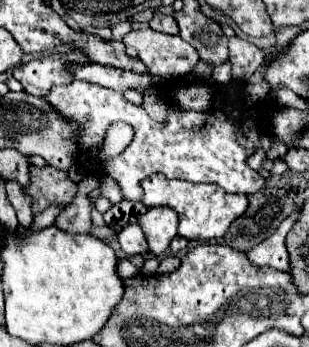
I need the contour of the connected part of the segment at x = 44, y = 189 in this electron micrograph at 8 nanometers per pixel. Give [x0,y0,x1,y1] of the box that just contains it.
[28,167,76,215]

